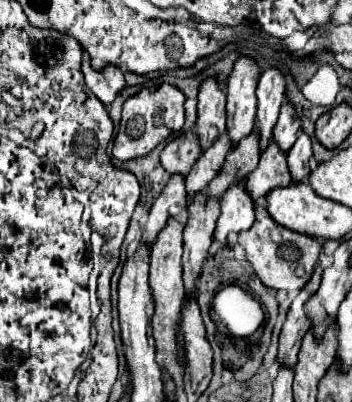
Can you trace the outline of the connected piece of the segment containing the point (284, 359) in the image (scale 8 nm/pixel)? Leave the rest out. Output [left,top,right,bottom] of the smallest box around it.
[277,267,321,367]

